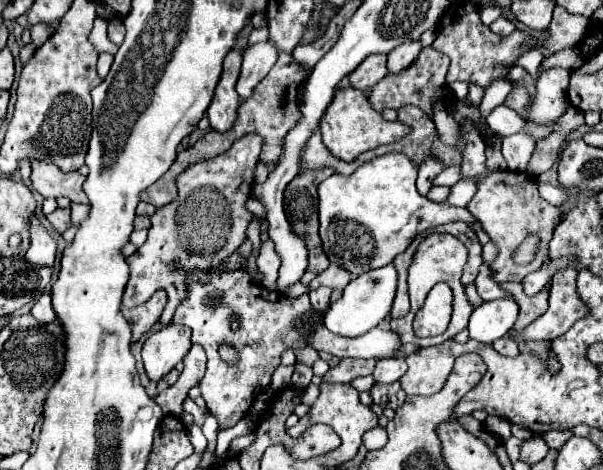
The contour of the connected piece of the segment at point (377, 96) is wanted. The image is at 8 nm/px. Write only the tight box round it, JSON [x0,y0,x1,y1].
[366,47,454,117]

